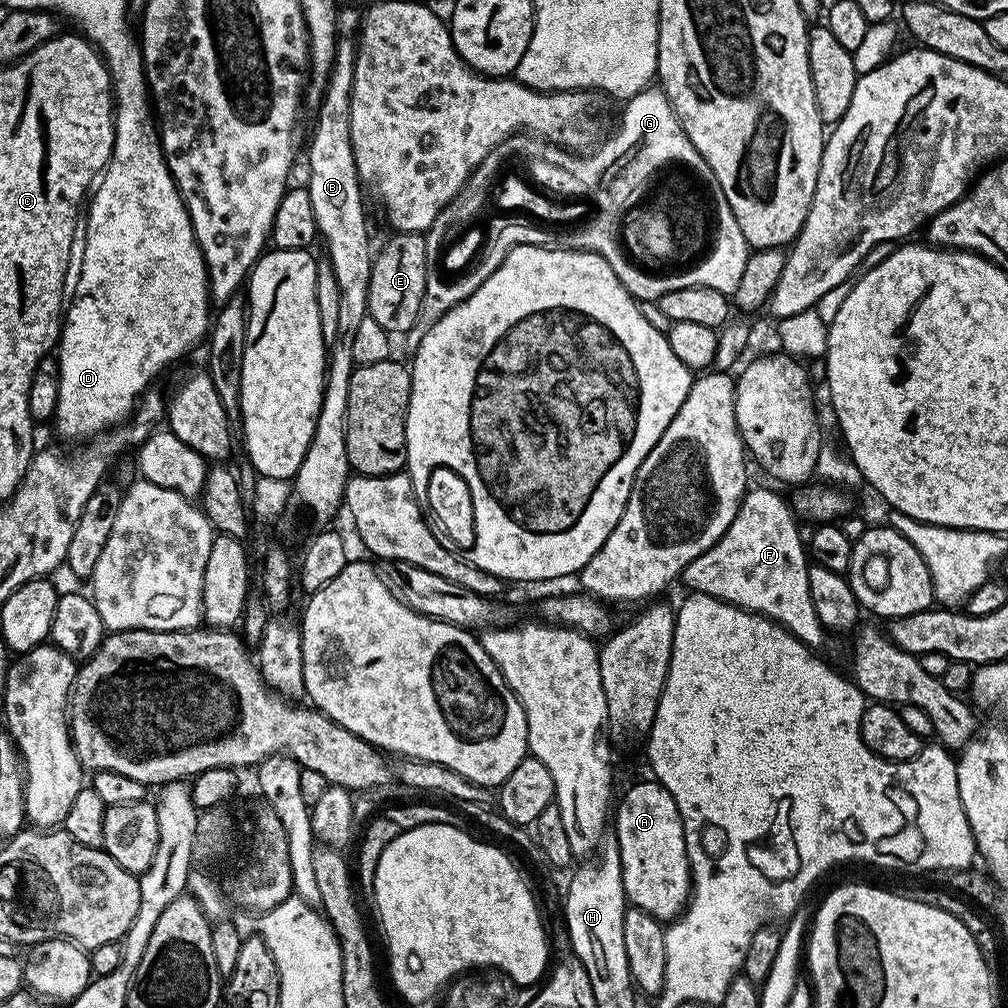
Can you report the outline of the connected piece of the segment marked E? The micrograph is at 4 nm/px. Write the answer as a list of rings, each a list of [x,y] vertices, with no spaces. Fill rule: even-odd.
[[[396,232],[385,242],[379,245],[372,261],[372,273],[370,274],[370,294],[368,295],[368,314],[378,322],[389,334],[406,334],[417,325],[420,311],[423,306],[423,298],[427,286],[427,238],[418,232]]]

